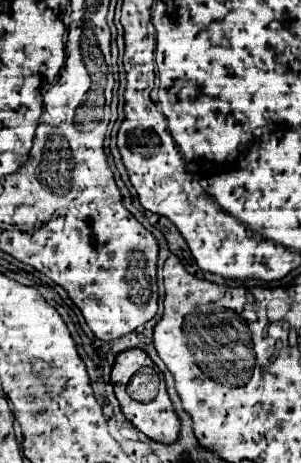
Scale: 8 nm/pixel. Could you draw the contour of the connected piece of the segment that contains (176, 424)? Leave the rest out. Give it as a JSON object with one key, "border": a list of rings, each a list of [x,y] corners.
{"border":[[[116,383],[114,393],[122,405],[122,413],[128,421],[134,423],[136,429],[140,429],[146,437],[160,443],[174,443],[180,433],[180,419],[176,417],[172,403],[166,395],[166,389],[162,389],[154,403],[138,403],[126,393],[126,383]]]}

